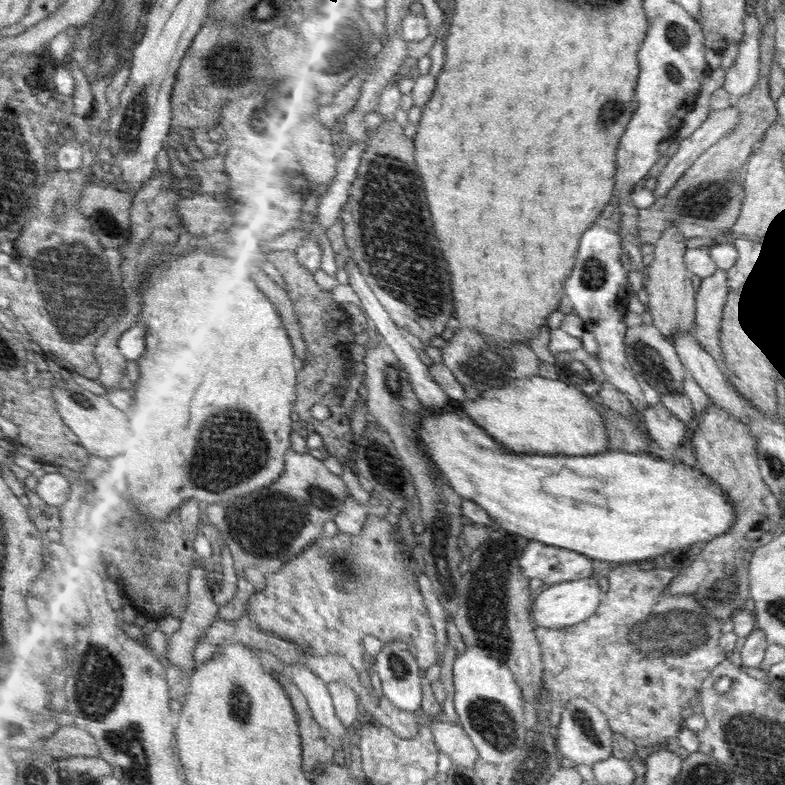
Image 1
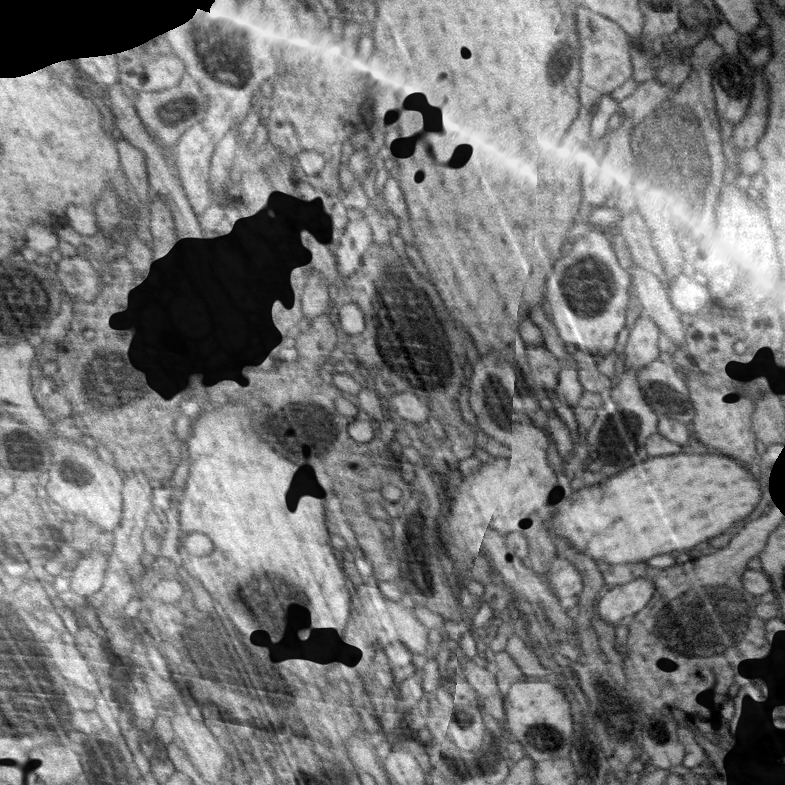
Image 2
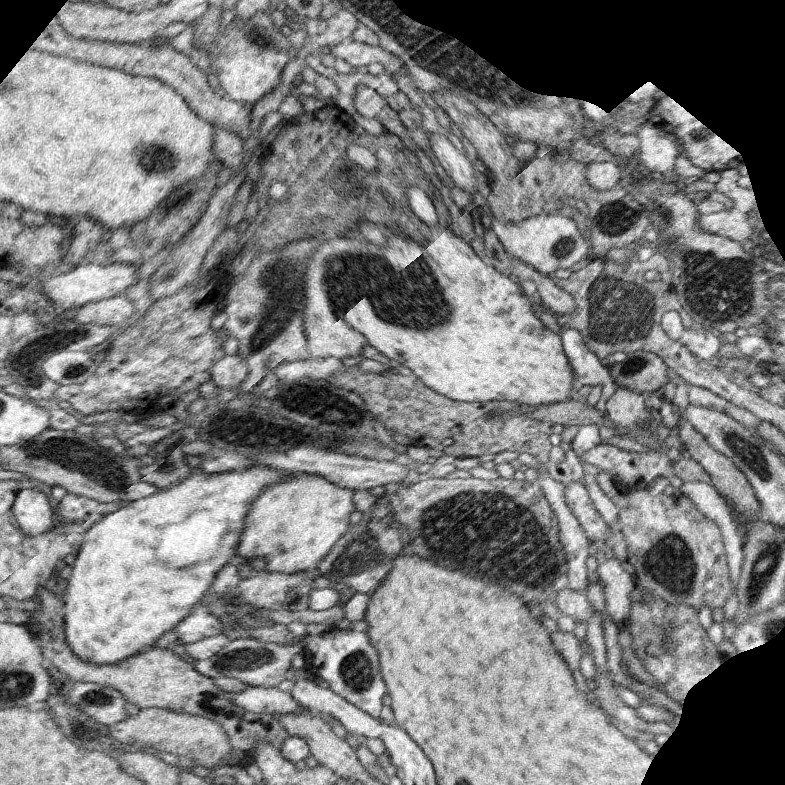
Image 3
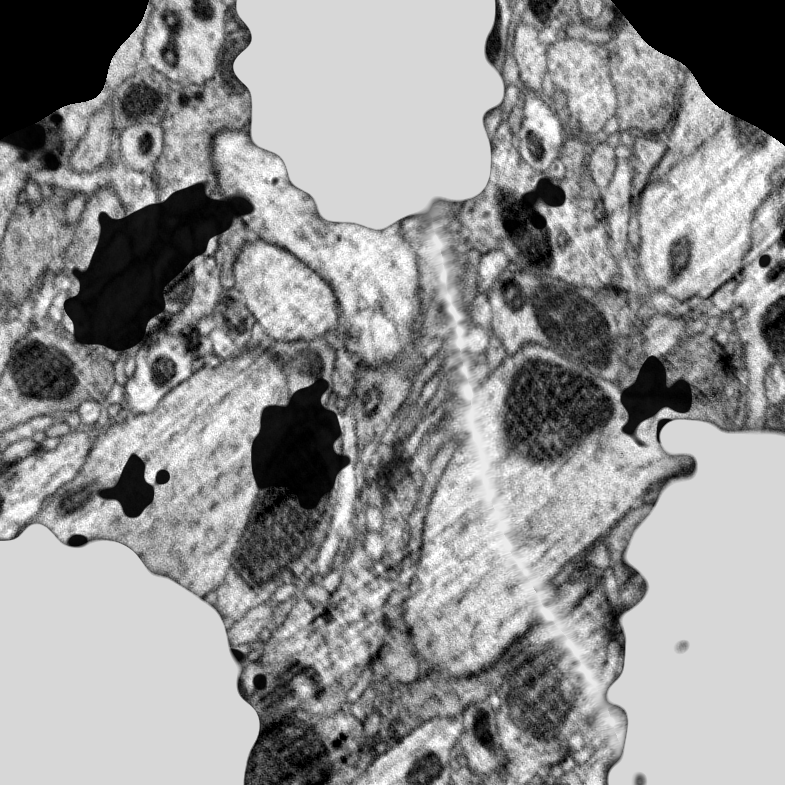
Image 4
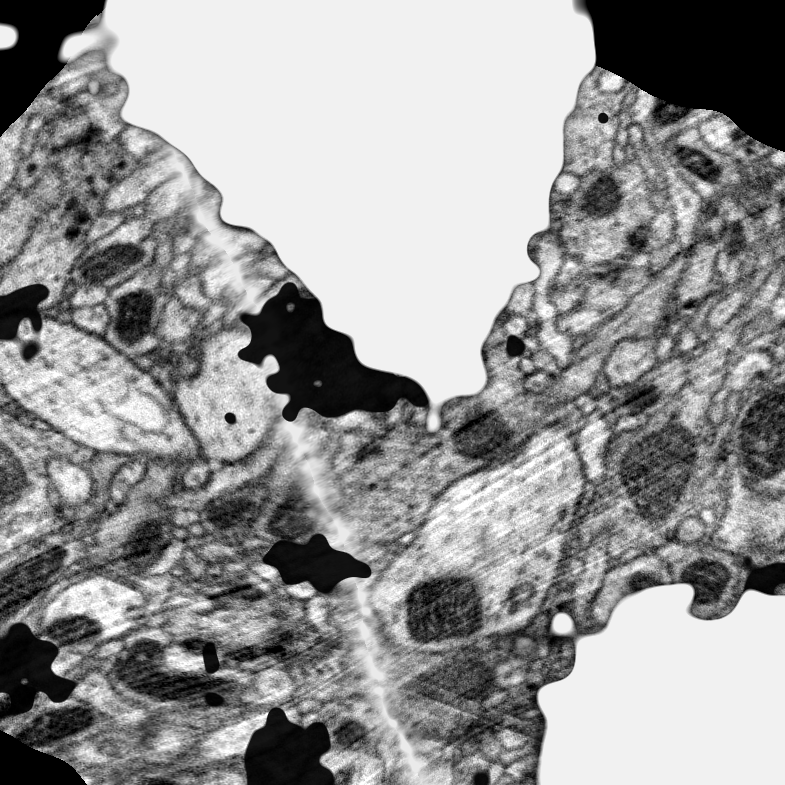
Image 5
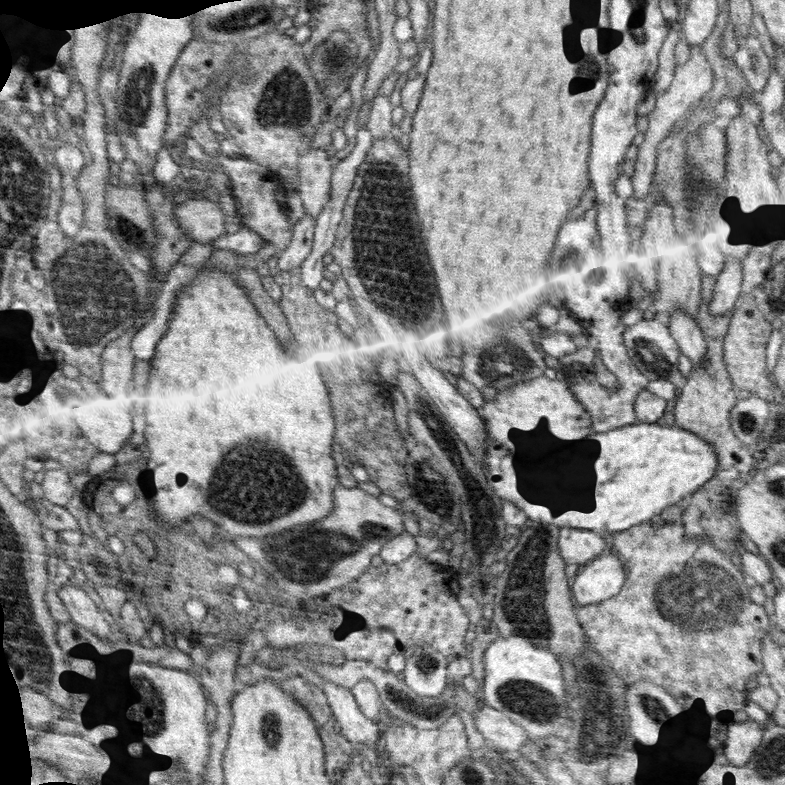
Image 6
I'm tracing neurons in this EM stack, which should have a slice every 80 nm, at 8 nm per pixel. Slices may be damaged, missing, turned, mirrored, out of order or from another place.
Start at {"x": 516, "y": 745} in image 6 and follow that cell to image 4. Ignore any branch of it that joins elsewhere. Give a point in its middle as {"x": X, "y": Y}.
{"x": 529, "y": 51}

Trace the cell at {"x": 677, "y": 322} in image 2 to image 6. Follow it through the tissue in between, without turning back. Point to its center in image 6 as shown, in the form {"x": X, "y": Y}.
{"x": 687, "y": 332}

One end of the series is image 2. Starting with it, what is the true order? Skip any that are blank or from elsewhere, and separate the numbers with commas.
2, 5, 3, 6, 1, 4

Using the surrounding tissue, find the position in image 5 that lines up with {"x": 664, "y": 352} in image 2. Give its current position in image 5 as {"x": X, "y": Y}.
{"x": 133, "y": 212}

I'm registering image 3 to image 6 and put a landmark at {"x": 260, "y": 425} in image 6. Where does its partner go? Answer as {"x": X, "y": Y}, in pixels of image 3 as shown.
{"x": 460, "y": 344}

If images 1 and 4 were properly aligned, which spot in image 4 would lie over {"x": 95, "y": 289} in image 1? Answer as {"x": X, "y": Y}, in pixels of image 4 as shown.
{"x": 526, "y": 677}

